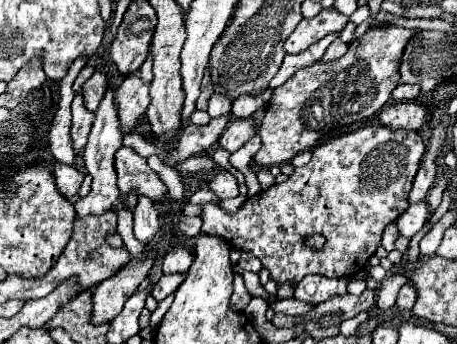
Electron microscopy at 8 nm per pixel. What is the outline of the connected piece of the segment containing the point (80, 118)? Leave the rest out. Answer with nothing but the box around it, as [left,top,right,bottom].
[70,95,94,155]

